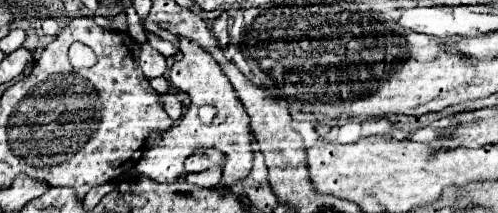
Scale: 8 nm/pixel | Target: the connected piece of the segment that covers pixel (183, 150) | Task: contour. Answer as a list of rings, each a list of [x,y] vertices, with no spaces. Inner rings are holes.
[[[180,39],[180,51],[184,53],[184,57],[170,67],[170,79],[178,89],[190,95],[192,103],[186,109],[186,113],[176,121],[178,125],[168,129],[154,147],[144,151],[142,159],[136,165],[136,171],[152,179],[158,179],[162,183],[170,183],[184,173],[184,159],[188,155],[192,155],[196,149],[212,147],[224,153],[226,165],[224,165],[222,185],[232,187],[236,181],[248,177],[254,165],[248,113],[244,111],[240,99],[236,97],[234,87],[230,85],[218,63],[210,59],[210,55],[202,51],[202,47],[186,39]]]

